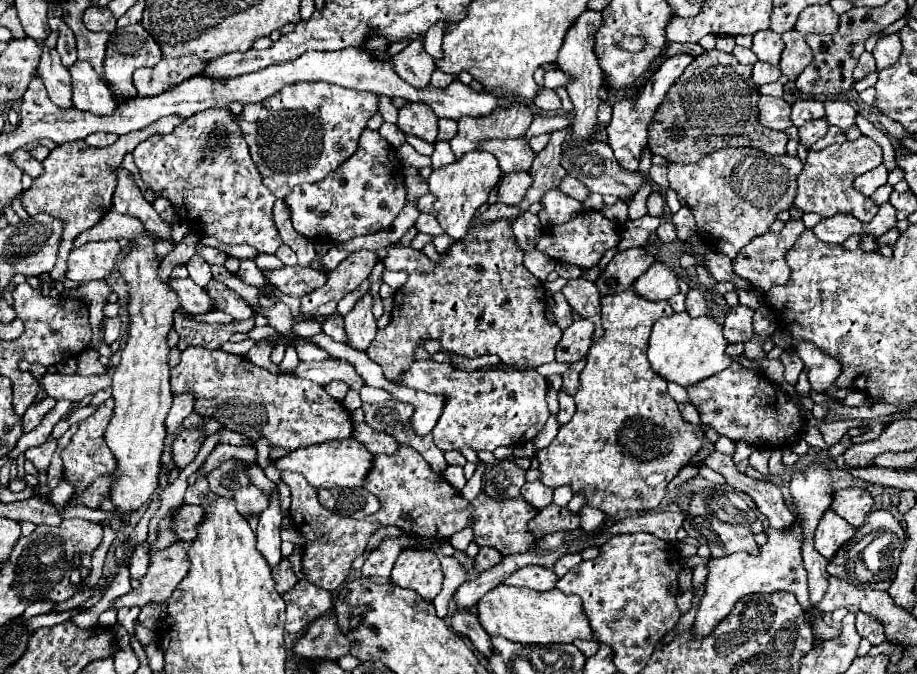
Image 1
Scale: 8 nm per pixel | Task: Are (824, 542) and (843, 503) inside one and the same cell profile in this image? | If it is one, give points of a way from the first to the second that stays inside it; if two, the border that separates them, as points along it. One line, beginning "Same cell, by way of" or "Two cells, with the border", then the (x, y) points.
Two cells, with the border (830, 509), (834, 509), (839, 516), (844, 518), (844, 521), (847, 521), (856, 529)

